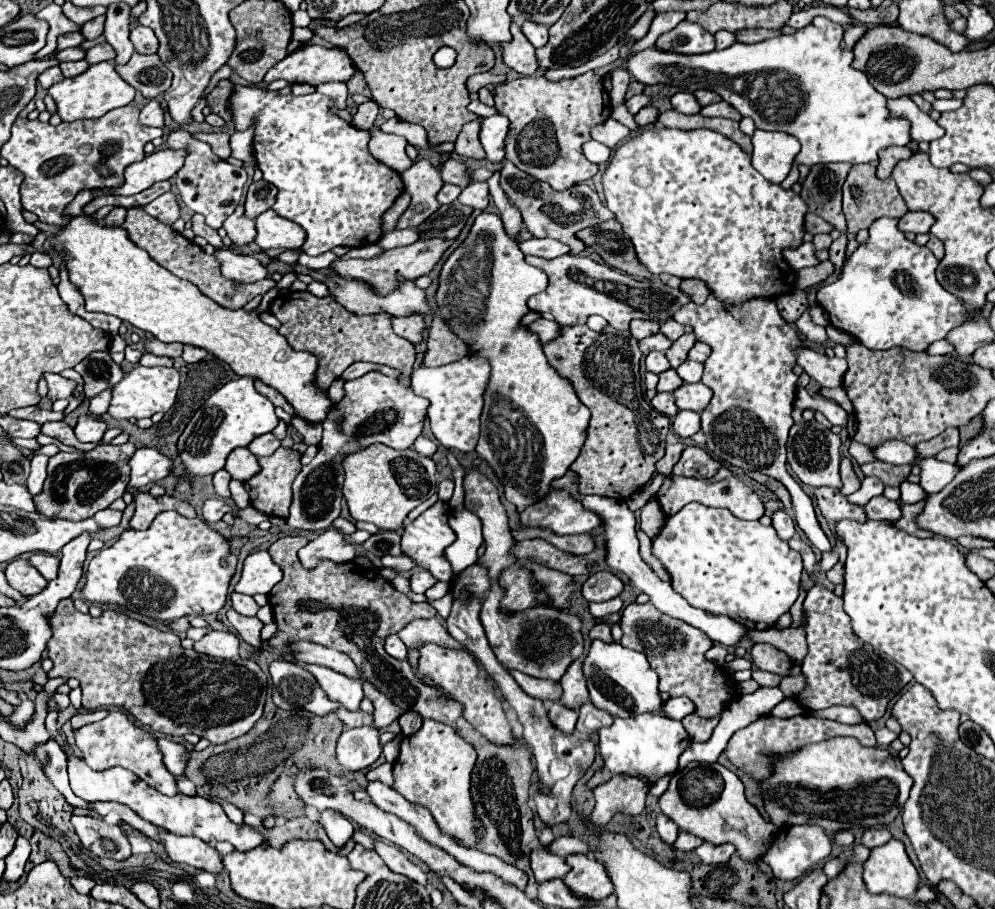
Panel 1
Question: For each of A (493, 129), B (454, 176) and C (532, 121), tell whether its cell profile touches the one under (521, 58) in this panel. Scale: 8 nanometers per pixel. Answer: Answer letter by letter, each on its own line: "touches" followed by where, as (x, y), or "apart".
A: apart
B: apart
C: touches (530, 75)

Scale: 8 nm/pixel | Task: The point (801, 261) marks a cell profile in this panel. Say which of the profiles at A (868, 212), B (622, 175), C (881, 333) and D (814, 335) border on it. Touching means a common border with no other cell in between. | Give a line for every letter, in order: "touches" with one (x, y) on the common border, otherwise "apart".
A: apart
B: touches (786, 260)
C: apart
D: apart

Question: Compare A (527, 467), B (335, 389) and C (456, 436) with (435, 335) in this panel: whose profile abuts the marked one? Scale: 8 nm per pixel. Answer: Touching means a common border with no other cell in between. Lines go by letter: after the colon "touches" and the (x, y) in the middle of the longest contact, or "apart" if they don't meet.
A: touches (455, 331)
B: apart
C: touches (445, 363)

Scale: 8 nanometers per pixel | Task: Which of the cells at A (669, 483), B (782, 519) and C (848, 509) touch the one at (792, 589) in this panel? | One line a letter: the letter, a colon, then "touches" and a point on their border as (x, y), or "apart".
A: touches (714, 507)
B: touches (778, 534)
C: apart

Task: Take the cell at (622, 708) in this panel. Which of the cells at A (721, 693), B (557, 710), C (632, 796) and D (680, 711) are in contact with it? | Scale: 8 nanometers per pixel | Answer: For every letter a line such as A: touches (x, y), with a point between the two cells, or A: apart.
A: touches (646, 659)
B: apart
C: apart
D: touches (662, 710)

